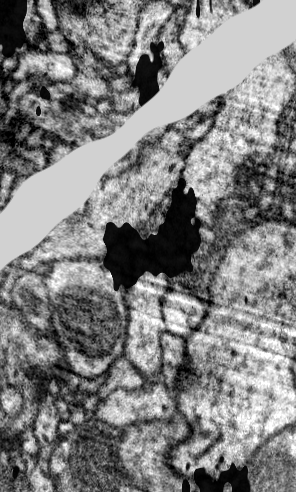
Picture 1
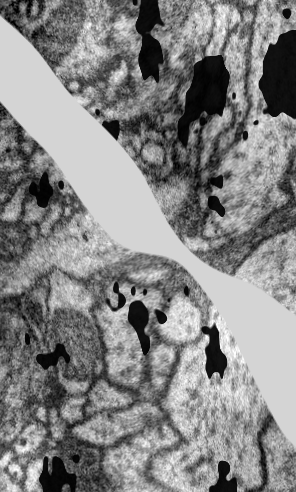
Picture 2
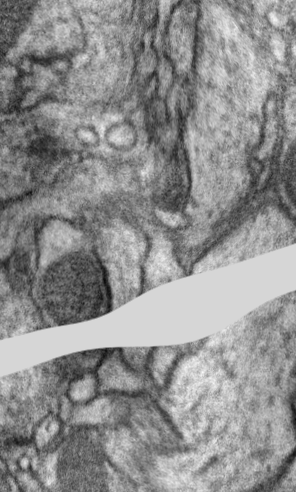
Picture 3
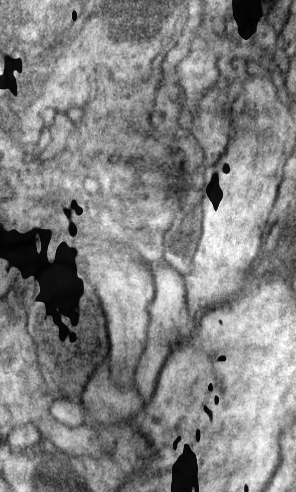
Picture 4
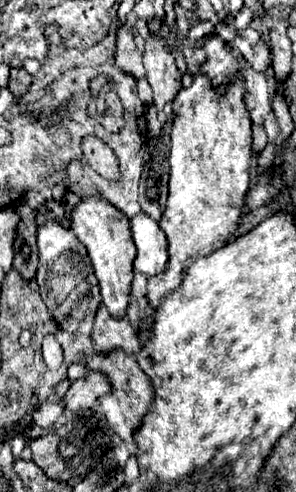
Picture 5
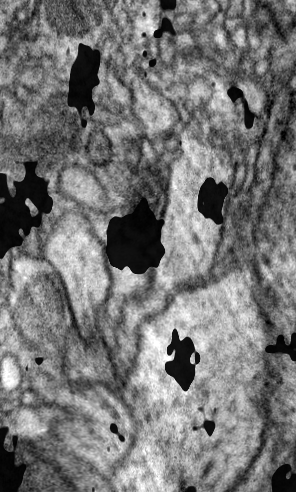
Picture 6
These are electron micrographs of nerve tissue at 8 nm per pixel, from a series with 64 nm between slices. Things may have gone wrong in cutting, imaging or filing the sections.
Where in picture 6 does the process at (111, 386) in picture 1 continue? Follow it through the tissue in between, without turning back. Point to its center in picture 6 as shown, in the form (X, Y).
(85, 361)

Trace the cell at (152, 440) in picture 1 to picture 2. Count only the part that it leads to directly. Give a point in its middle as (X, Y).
(126, 463)

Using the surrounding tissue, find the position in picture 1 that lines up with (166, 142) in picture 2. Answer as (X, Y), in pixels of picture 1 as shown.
(115, 122)

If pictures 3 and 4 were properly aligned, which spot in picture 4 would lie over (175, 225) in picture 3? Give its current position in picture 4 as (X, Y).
(184, 270)

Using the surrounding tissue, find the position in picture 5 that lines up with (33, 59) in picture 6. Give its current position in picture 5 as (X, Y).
(31, 30)

